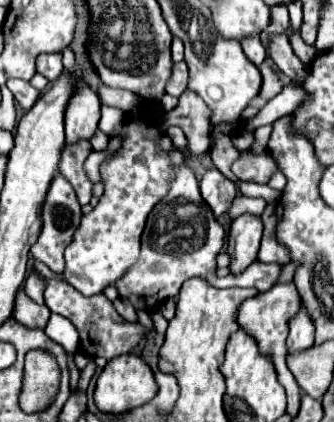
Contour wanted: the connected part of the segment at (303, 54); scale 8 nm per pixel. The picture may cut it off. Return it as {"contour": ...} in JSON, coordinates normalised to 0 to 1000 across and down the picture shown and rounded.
{"contour":[[[868,66],[868,76],[856,76],[856,85],[862,85],[862,95],[868,95],[868,104],[874,104],[880,123],[892,128],[892,137],[898,137],[904,147],[928,152],[928,147],[934,147],[934,137],[946,133],[946,114],[940,114],[940,109],[922,109],[922,104],[898,90],[898,81],[892,81],[892,76],[880,76],[880,66]]]}

